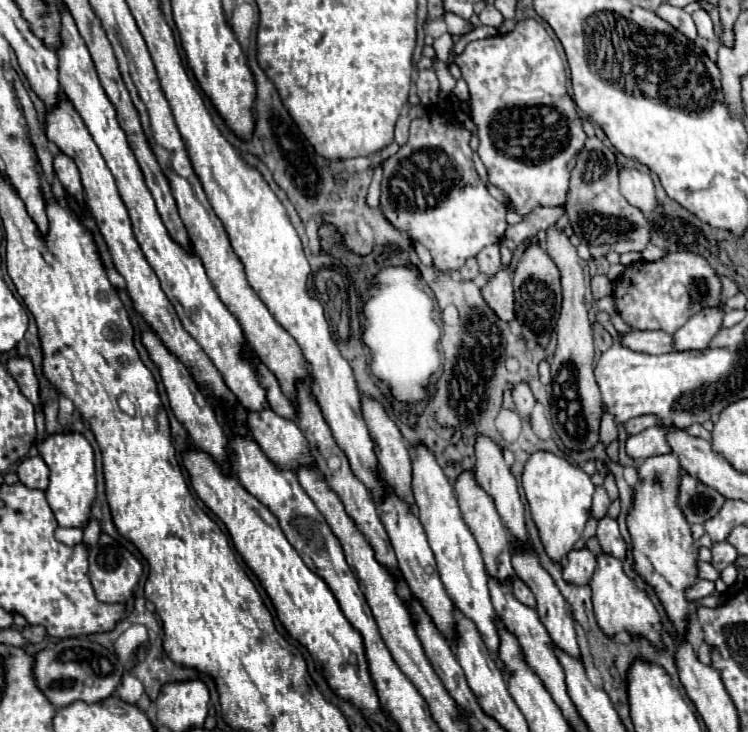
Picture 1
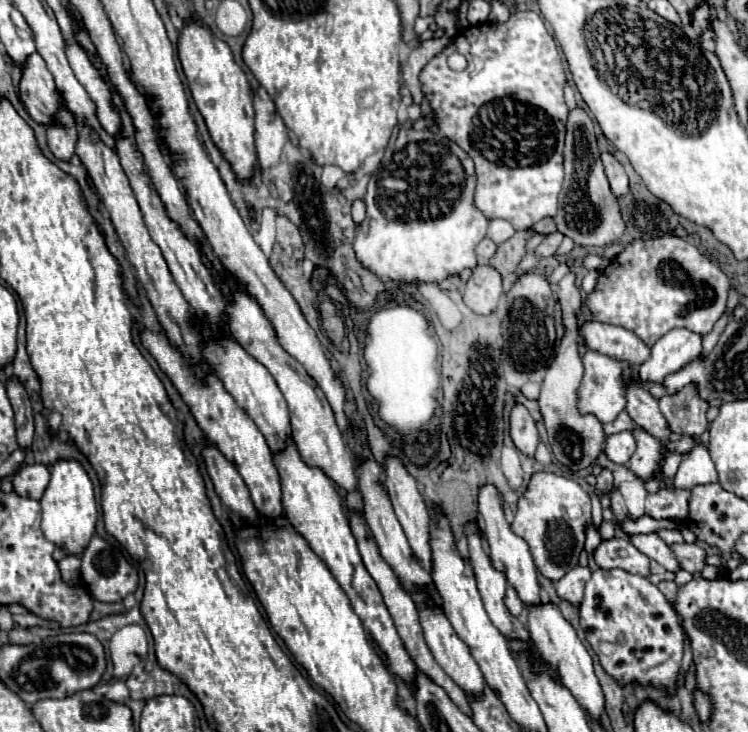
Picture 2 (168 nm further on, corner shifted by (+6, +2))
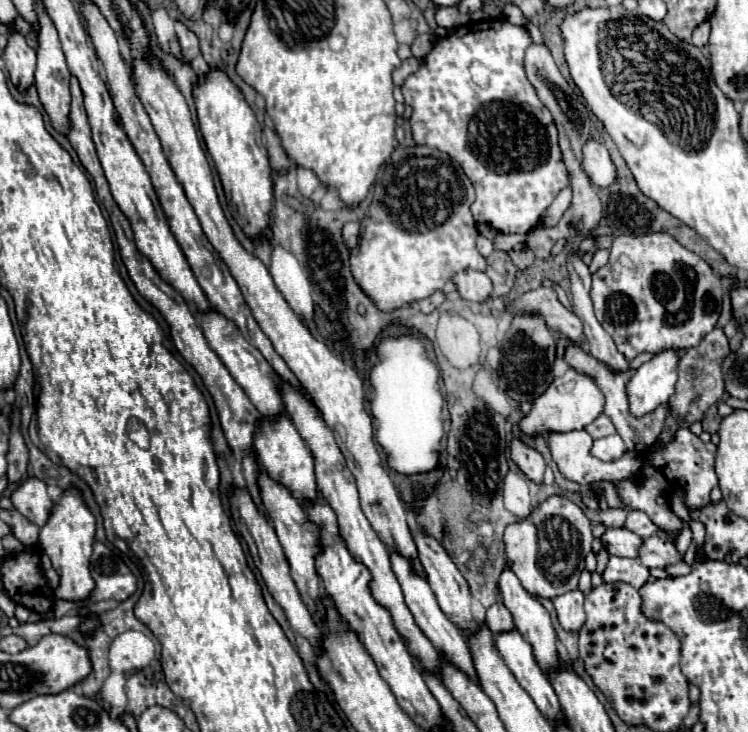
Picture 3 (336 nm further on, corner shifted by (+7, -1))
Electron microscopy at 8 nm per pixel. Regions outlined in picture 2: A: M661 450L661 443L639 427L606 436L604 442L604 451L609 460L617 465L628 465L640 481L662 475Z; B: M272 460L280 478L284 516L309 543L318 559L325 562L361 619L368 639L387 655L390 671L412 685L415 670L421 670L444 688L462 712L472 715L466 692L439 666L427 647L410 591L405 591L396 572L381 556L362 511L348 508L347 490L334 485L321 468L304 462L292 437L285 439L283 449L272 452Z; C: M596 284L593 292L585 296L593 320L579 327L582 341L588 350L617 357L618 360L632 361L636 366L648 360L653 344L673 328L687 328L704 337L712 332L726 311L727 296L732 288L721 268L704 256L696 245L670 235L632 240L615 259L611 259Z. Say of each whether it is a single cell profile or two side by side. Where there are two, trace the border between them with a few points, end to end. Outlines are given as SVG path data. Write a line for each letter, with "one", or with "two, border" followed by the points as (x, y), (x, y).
A: two, border (632, 431), (636, 448), (630, 456), (628, 464)
B: two, border (335, 485), (334, 490), (347, 516), (365, 570), (380, 591), (384, 606), (416, 668)
C: two, border (593, 320), (613, 323), (631, 329), (651, 346)

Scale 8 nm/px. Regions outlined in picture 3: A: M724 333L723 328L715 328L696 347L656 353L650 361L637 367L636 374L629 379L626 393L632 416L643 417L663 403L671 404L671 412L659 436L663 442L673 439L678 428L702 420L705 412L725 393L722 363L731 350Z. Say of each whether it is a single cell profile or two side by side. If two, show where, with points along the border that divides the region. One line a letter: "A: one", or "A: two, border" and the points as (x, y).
A: two, border (685, 350), (677, 361), (677, 380), (673, 394), (667, 402)

